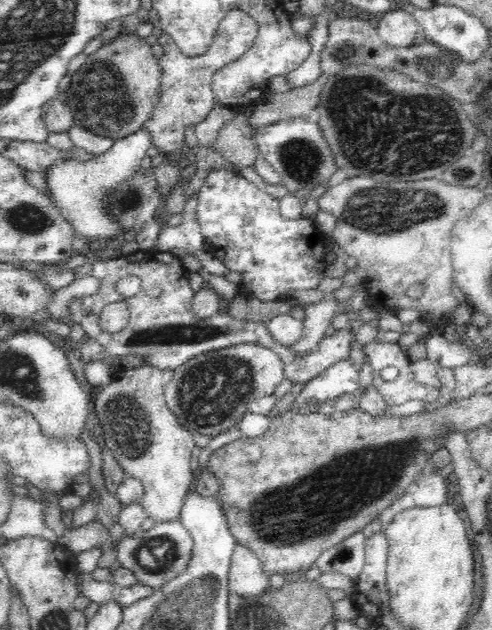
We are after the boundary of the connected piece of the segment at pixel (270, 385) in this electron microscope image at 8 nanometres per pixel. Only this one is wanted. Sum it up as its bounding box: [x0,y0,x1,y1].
[163,343,284,438]

